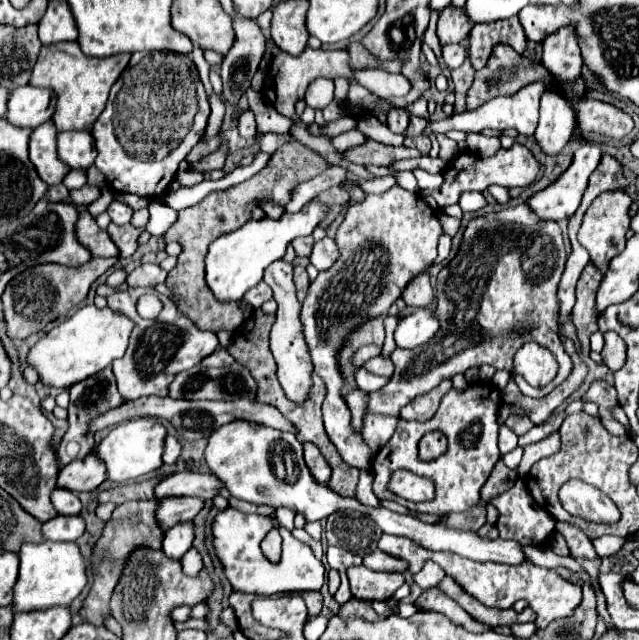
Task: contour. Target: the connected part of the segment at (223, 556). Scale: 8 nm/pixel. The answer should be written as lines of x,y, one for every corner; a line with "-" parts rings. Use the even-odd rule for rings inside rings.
228,507
216,517
214,523
214,547
224,565
224,573
232,583
234,591
252,593
258,597
270,597
276,593
292,593
292,591
318,591
324,583
324,565
312,553
312,549
298,541
290,531
280,529
282,535
282,561
278,565
270,563
262,551
260,541
272,529
272,519
264,515
246,515
234,507

